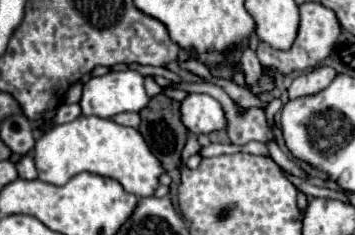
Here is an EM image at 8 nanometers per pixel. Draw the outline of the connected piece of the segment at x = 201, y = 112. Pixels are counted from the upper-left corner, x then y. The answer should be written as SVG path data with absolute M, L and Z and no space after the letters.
M189 94L181 102L181 118L193 134L211 134L227 128L223 106L209 94Z

